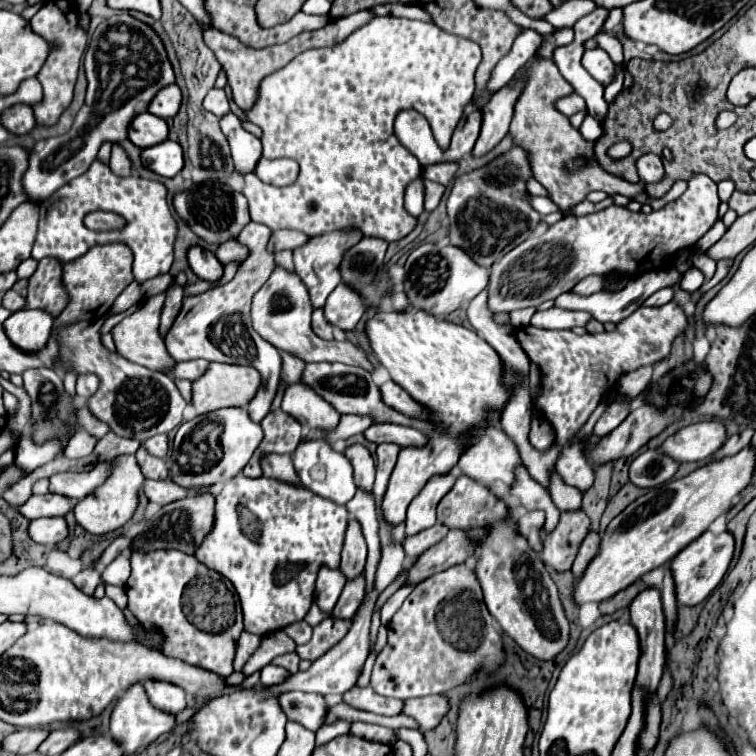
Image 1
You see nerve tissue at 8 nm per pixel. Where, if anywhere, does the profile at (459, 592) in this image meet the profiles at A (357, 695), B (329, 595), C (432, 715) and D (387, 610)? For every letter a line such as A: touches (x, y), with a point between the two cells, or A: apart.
A: touches (384, 695)
B: apart
C: touches (422, 696)
D: touches (401, 605)

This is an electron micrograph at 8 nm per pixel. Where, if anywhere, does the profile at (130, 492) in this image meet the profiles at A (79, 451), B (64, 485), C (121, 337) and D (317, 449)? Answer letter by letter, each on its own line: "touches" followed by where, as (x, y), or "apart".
A: apart
B: touches (99, 487)
C: apart
D: apart

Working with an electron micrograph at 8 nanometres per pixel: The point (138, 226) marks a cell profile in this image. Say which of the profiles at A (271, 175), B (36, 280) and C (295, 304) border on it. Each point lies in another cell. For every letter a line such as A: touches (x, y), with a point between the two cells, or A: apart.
A: apart
B: touches (52, 257)
C: apart

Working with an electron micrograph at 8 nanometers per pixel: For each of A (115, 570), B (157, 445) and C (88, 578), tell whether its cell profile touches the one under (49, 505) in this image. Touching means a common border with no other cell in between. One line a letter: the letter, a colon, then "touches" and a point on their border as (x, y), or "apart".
A: apart
B: apart
C: apart

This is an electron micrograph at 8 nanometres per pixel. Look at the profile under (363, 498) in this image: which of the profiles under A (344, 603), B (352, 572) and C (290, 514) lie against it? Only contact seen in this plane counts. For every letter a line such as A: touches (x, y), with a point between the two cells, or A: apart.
A: touches (364, 585)
B: touches (364, 540)
C: touches (347, 511)

